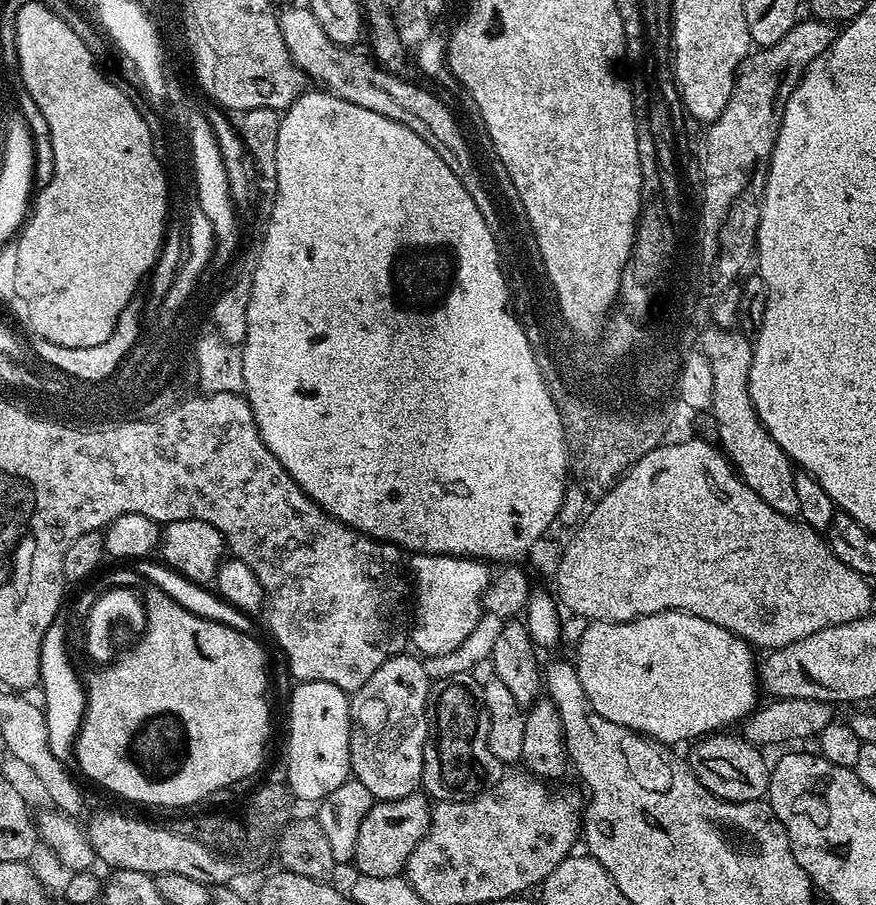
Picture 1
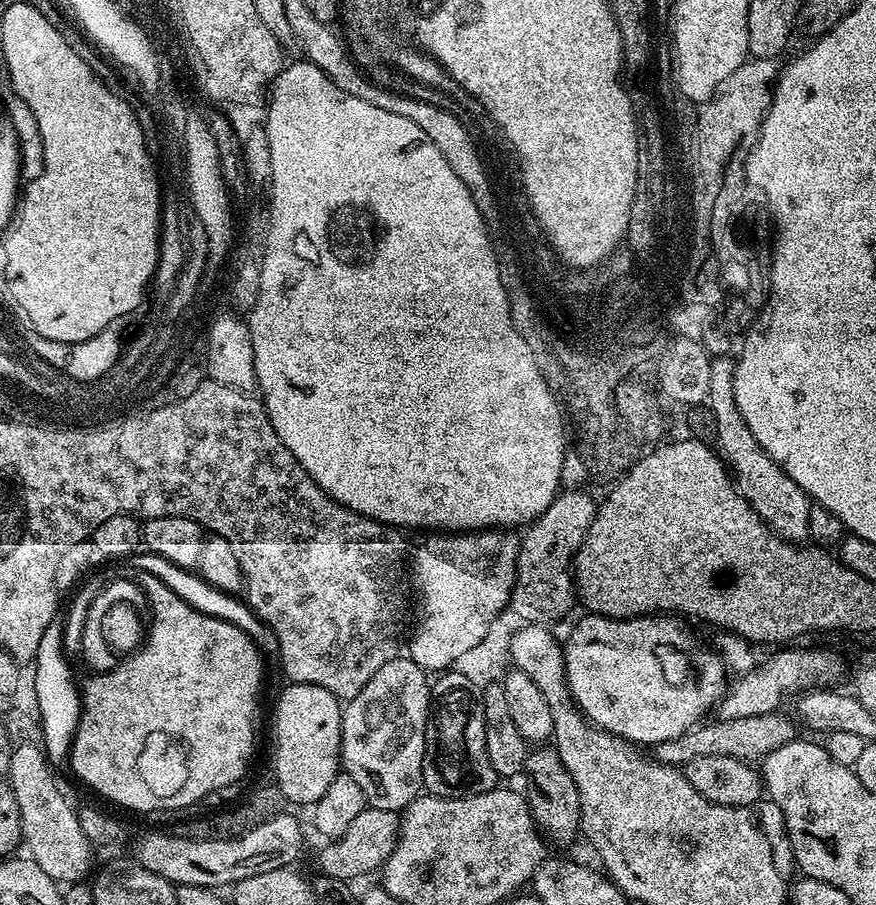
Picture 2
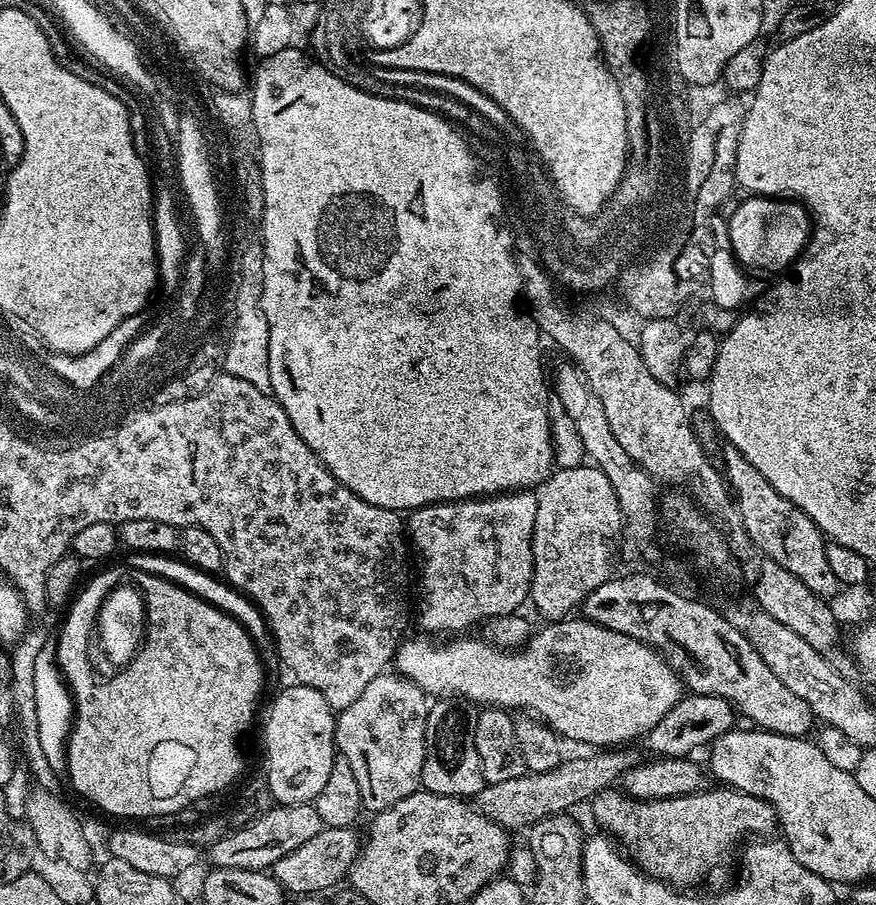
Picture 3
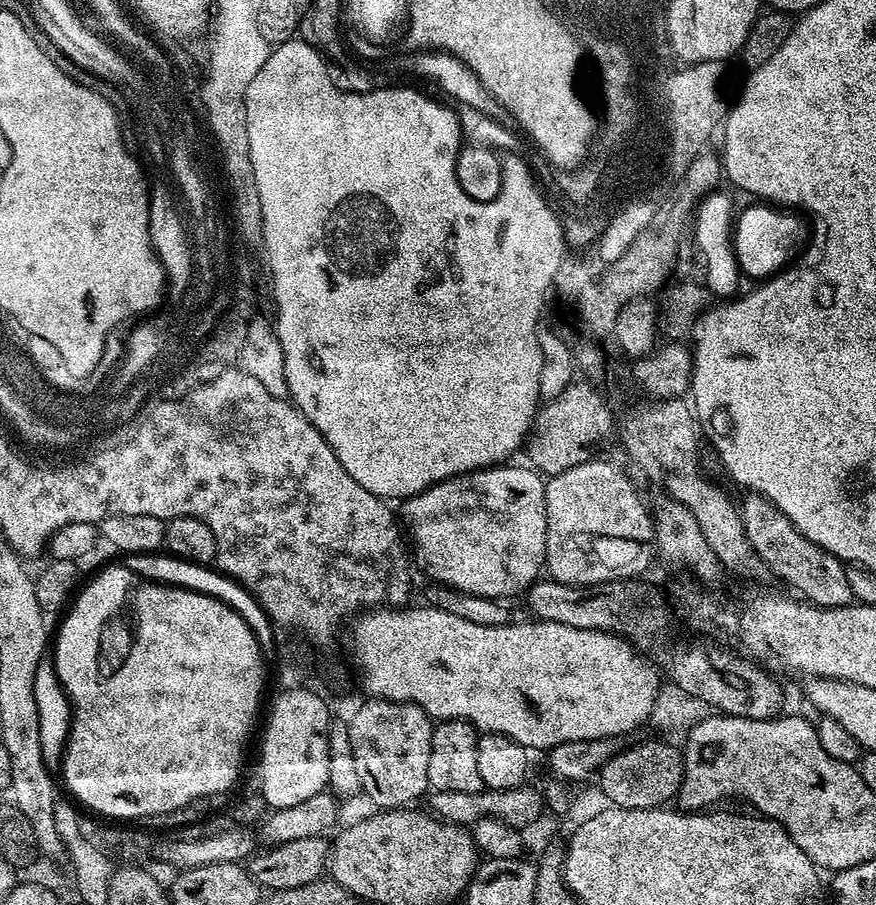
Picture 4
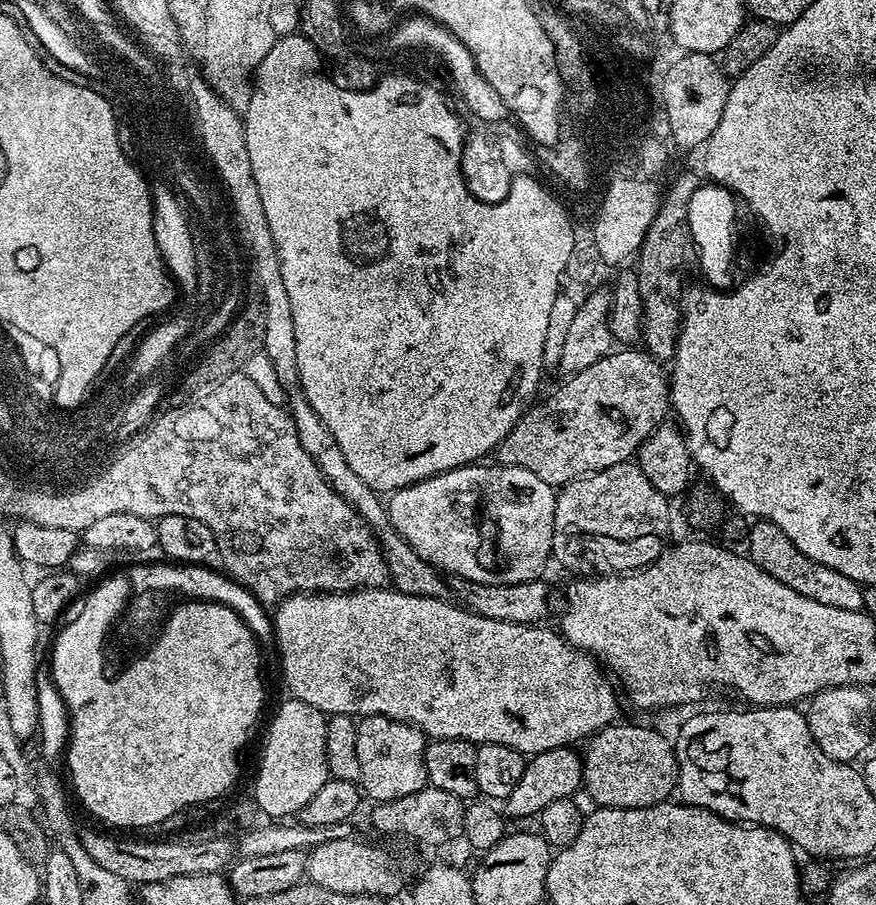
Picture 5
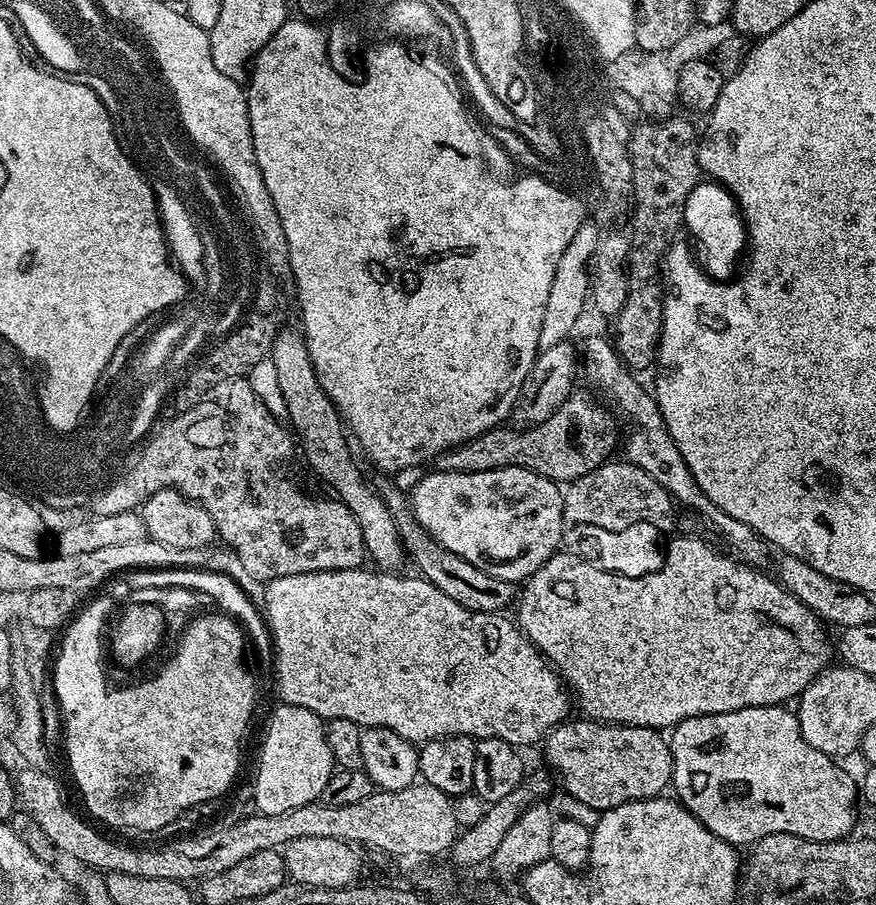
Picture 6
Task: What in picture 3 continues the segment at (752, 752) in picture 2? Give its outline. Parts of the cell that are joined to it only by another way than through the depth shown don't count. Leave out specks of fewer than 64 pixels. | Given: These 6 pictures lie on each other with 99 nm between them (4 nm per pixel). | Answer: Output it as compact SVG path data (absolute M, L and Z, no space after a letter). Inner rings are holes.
M616 746L611 750L596 750L593 756L569 755L554 770L525 772L522 778L509 778L506 782L485 784L474 798L480 812L486 814L503 828L527 830L542 818L559 816L572 810L575 804L591 801L601 792L609 789L625 773L642 763L642 756L632 746Z

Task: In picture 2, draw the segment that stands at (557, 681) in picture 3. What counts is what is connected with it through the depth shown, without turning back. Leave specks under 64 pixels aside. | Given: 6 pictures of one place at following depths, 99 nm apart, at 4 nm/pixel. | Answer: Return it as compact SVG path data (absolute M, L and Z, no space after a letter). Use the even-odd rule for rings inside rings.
M584 614L584 617L576 624L576 629L568 636L568 644L564 648L564 669L568 679L568 689L573 700L576 701L577 708L584 713L591 724L596 725L604 732L609 732L612 736L621 736L623 740L629 741L637 746L654 746L658 742L666 742L672 738L678 738L683 732L690 732L705 719L703 717L708 711L715 709L719 705L720 699L725 695L730 687L730 676L724 666L724 661L720 659L715 651L712 652L692 652L696 648L696 640L680 624L675 624L675 619L664 614L645 614L635 618L613 618L611 616L597 616L595 614Z

